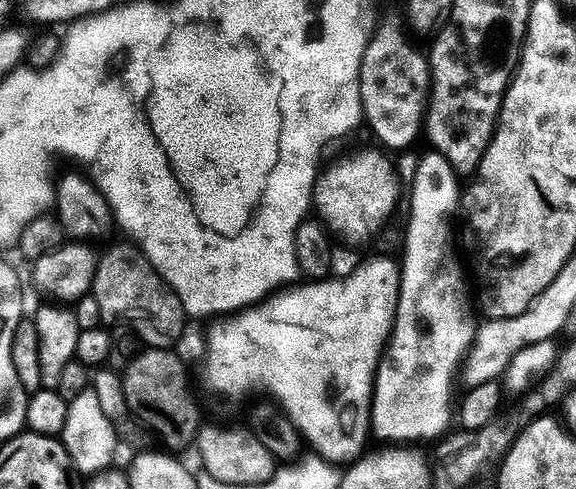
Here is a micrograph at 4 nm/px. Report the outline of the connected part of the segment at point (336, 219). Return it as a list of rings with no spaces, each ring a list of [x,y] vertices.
[[[384,151],[381,152],[357,152],[354,156],[345,156],[326,172],[324,169],[313,186],[312,203],[325,215],[323,220],[328,231],[338,232],[353,244],[371,239],[388,222],[401,192],[392,162],[384,156]]]

